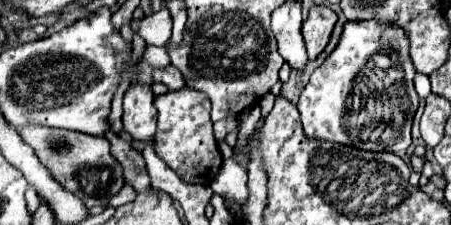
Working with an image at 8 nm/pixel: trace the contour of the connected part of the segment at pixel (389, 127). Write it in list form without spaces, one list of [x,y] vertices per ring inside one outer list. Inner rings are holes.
[[[347,20],[337,48],[311,74],[297,102],[305,134],[309,138],[323,138],[371,152],[405,152],[411,146],[411,124],[419,106],[419,98],[413,90],[413,76],[415,66],[411,64],[409,40],[403,28],[397,24],[379,24],[379,20]],[[311,86],[325,90],[325,94],[311,94]]]

